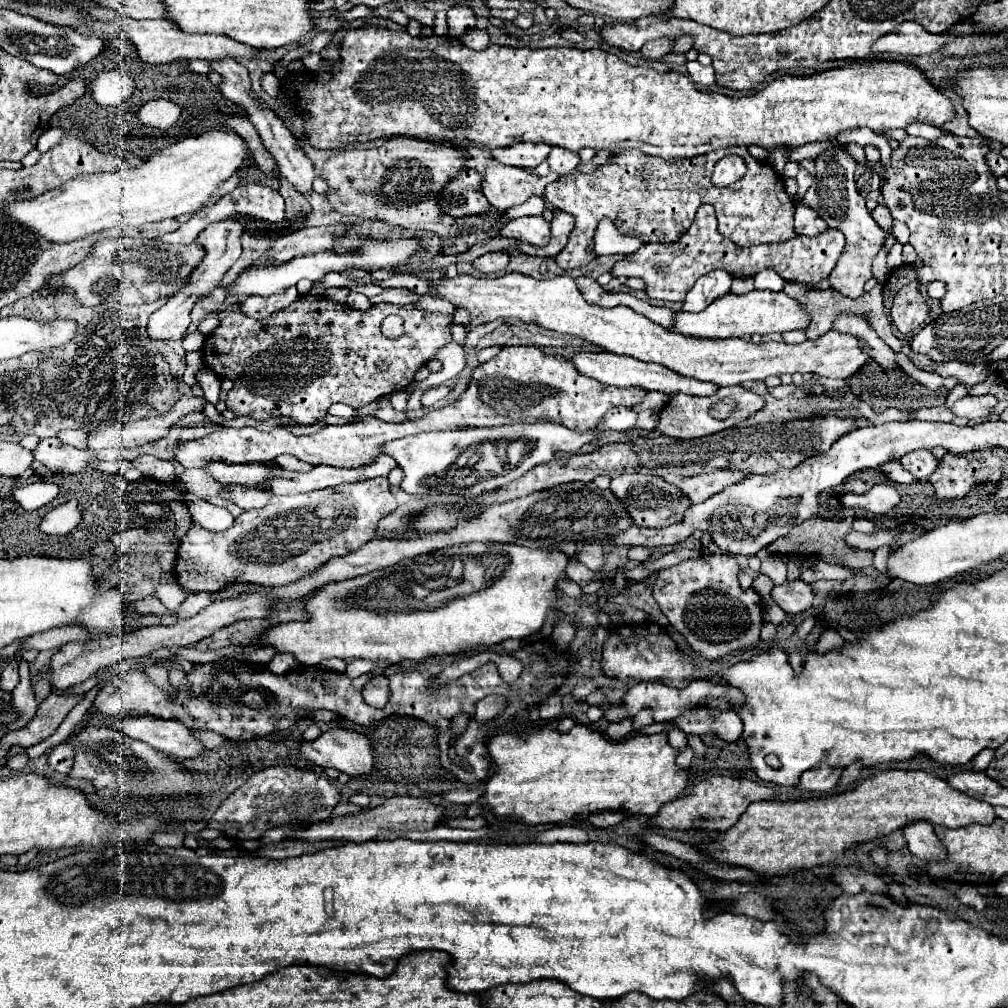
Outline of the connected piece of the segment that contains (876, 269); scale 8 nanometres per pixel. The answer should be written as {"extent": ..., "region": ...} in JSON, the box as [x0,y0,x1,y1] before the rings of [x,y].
{"extent":[873,251,889,281],"region":[[[881,251],[881,255],[877,255],[877,259],[873,261],[873,277],[877,279],[877,281],[885,281],[887,279],[887,275],[889,275],[889,271],[887,271],[887,267],[885,267],[885,251]]]}

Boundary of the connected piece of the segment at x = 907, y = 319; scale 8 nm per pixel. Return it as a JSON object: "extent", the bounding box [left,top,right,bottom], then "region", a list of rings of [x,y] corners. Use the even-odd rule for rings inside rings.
{"extent":[891,283,929,335],"region":[[[909,283],[895,295],[891,307],[891,319],[903,335],[915,333],[925,323],[927,315],[929,305],[925,297],[919,293],[919,283]]]}

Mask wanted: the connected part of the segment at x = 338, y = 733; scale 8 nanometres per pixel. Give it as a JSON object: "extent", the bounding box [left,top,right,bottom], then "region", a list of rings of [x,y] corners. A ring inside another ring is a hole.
{"extent":[299,729,375,775],"region":[[[329,729],[311,743],[303,741],[299,751],[307,761],[323,769],[333,767],[347,775],[369,775],[375,769],[371,741],[347,729]]]}

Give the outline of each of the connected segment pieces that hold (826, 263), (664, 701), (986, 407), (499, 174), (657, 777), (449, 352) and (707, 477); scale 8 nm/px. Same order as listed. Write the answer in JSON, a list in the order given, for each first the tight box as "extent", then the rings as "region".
[{"extent":[611,205,845,301],"region":[[[709,205],[699,207],[695,221],[689,229],[697,229],[697,231],[687,231],[675,243],[641,245],[635,255],[627,255],[623,261],[619,261],[613,267],[611,275],[643,279],[645,293],[651,299],[683,301],[687,291],[695,285],[695,281],[713,269],[723,269],[733,277],[753,277],[763,269],[775,269],[785,281],[819,283],[821,279],[827,279],[831,275],[845,247],[845,237],[839,231],[831,231],[831,229],[825,231],[825,235],[817,235],[813,239],[805,239],[805,235],[797,235],[797,239],[793,239],[791,243],[739,247],[717,231],[715,211]]]},{"extent":[603,681,741,723],"region":[[[693,681],[689,687],[685,689],[675,689],[675,687],[665,687],[663,683],[635,683],[633,687],[629,687],[629,691],[623,695],[623,699],[619,703],[611,703],[605,711],[603,711],[603,717],[609,721],[609,723],[619,723],[623,719],[633,719],[637,715],[637,711],[641,709],[651,709],[653,711],[653,721],[655,723],[663,723],[663,721],[669,721],[669,719],[675,719],[677,715],[685,713],[685,711],[691,711],[697,707],[697,703],[701,699],[705,699],[707,695],[713,695],[713,697],[721,697],[721,695],[729,695],[729,699],[733,703],[741,703],[741,691],[729,687],[729,685],[713,685],[709,681]]]},{"extent":[951,395,997,423],"region":[[[967,395],[967,397],[959,399],[959,401],[951,407],[951,411],[953,411],[957,417],[965,417],[965,419],[969,419],[969,421],[979,423],[979,421],[983,421],[985,417],[989,417],[989,413],[995,409],[995,405],[997,405],[997,399],[995,399],[993,395],[981,395],[981,397],[971,397],[971,395]]]},{"extent":[481,159,561,209],"region":[[[491,159],[481,175],[481,191],[493,207],[509,209],[513,205],[521,205],[531,195],[543,197],[545,187],[557,179],[561,179],[561,175],[553,171],[547,177],[539,177],[531,171],[509,167]]]},{"extent":[485,725,689,825],"region":[[[575,725],[569,733],[559,733],[557,729],[527,731],[525,735],[501,733],[489,739],[489,755],[497,765],[495,775],[485,783],[485,799],[489,807],[501,817],[515,815],[529,825],[563,823],[573,819],[575,813],[597,813],[597,811],[631,811],[637,815],[653,817],[663,803],[677,799],[689,785],[689,773],[675,767],[675,757],[679,755],[667,743],[667,735],[633,735],[625,741],[607,741],[597,731],[585,725]]]},{"extent":[415,343,465,389],"region":[[[449,343],[447,347],[439,349],[431,359],[437,359],[443,363],[443,369],[439,373],[431,373],[425,381],[421,383],[415,383],[415,389],[431,389],[431,387],[437,387],[453,377],[457,377],[457,373],[465,367],[465,359],[463,359],[463,345],[457,345],[457,343]]]},{"extent":[669,471,747,503],"region":[[[715,471],[715,473],[705,473],[705,475],[695,475],[695,477],[681,477],[681,475],[669,475],[669,483],[675,485],[677,489],[683,491],[683,495],[689,497],[689,501],[703,503],[711,495],[719,493],[723,487],[739,483],[747,475],[737,475],[735,471]]]}]

